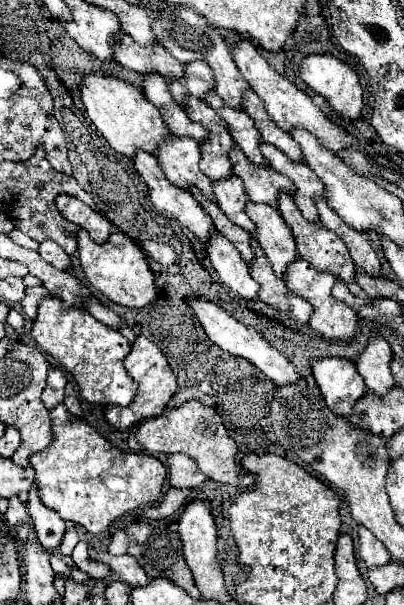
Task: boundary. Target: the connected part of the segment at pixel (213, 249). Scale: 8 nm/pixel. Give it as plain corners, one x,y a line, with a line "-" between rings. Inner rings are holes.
212,235
208,241
208,259
216,269
220,281
228,285
236,295
244,295
244,299
258,299
258,283
252,279
248,265
240,257
240,251
226,241
222,235

